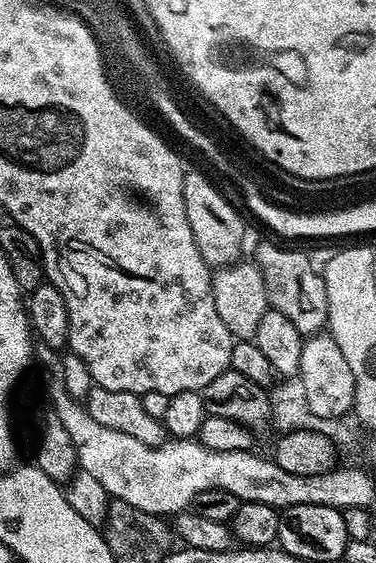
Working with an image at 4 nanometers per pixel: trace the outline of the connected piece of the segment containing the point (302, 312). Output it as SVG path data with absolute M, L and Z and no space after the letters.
M262 243L255 249L252 255L253 262L258 264L260 273L264 277L266 286L266 295L270 299L270 307L273 310L284 313L292 325L303 337L319 334L327 326L326 314L328 313L328 297L326 296L326 283L322 279L322 271L314 268L314 263L302 251L293 251L293 246L282 245L286 247L277 247L274 243Z

